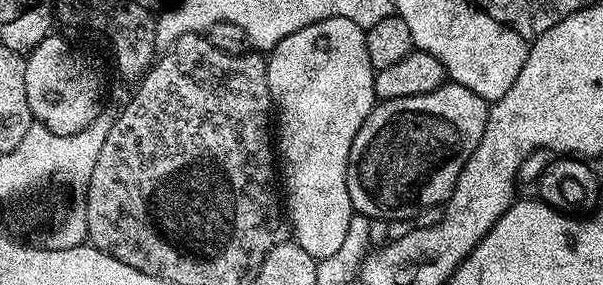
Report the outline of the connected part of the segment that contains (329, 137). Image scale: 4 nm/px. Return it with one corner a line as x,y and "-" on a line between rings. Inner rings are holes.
325,18
313,25
306,26
305,29
298,30
297,33
285,37
270,50
267,57
267,80
269,81
269,91
273,102
273,111
277,116
277,155
281,160
281,187
285,192
285,215
291,218
291,231
294,242
309,253
316,261
325,257
333,257
337,253
337,248
345,241
345,233
349,230
349,221
353,214
351,198
349,197
349,185
347,184
347,162
349,161
349,149
353,145
353,137
357,137
357,129
369,117
369,113
377,102
375,98
375,70
372,62
369,61
368,43
366,30
357,25
349,18

